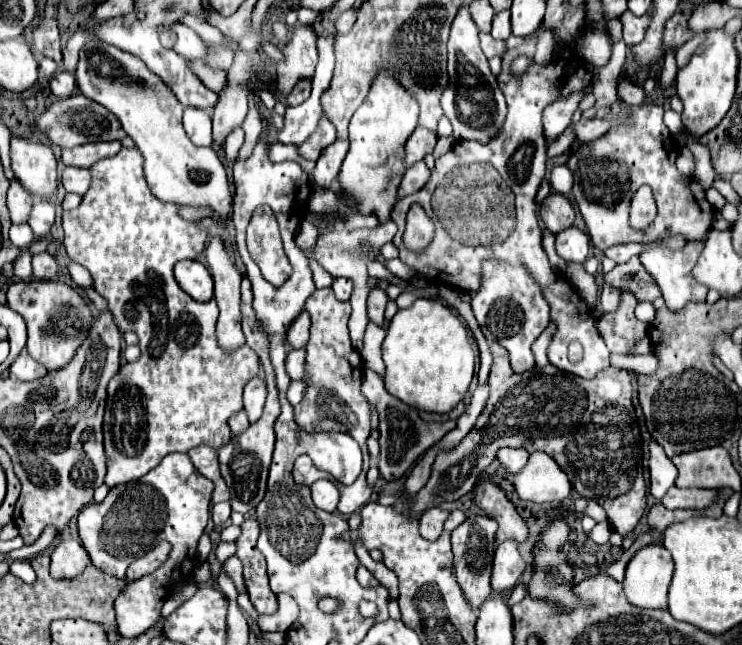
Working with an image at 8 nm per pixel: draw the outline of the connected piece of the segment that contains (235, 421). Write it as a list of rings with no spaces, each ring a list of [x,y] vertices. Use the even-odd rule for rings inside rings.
[[[239,411],[239,413],[231,415],[231,419],[229,419],[229,427],[231,427],[231,433],[233,433],[233,435],[235,435],[237,431],[239,431],[239,433],[241,433],[241,431],[245,431],[245,429],[249,427],[247,413],[245,413],[245,411]]]

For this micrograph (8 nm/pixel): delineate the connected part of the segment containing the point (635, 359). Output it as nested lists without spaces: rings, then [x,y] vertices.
[[[653,353],[649,355],[627,355],[631,367],[627,371],[635,373],[635,375],[651,375],[657,371],[659,367],[659,359],[655,359]]]

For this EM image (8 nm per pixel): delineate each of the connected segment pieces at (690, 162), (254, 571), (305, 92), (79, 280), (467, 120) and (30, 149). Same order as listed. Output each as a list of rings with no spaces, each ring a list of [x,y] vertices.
[[[681,149],[679,157],[677,157],[677,169],[683,173],[683,175],[693,175],[695,171],[695,157],[689,149]]]
[[[247,519],[241,525],[241,537],[237,539],[237,557],[243,563],[243,575],[249,599],[261,615],[271,615],[277,611],[277,595],[269,589],[269,577],[265,569],[265,559],[255,547],[259,537],[259,525],[255,519]]]
[[[299,81],[289,93],[283,95],[283,99],[287,101],[287,105],[299,105],[303,103],[311,93],[311,81]]]
[[[71,261],[69,263],[69,273],[71,273],[71,279],[77,283],[77,285],[83,285],[83,287],[91,287],[93,281],[91,281],[91,275],[85,271],[85,267],[81,267],[79,263]]]
[[[459,9],[451,25],[451,37],[447,49],[449,49],[449,61],[447,61],[449,83],[447,91],[443,91],[441,107],[453,125],[453,135],[457,139],[473,139],[479,143],[489,143],[499,135],[499,129],[505,123],[507,103],[497,85],[495,75],[489,69],[487,57],[479,47],[479,31],[467,9]]]
[[[11,137],[11,167],[15,177],[37,197],[53,195],[57,187],[57,161],[53,149],[25,137]]]

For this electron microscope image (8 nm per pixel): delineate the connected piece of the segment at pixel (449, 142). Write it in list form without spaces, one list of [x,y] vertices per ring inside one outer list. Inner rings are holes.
[[[439,137],[437,145],[435,145],[435,149],[433,149],[433,157],[435,157],[435,159],[439,159],[441,155],[445,155],[445,153],[453,147],[453,143],[455,143],[455,139],[453,139],[453,137]]]

